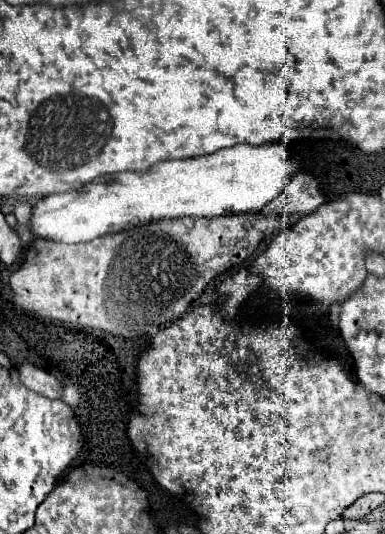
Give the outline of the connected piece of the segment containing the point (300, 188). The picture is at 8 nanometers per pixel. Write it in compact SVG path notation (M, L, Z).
M295 174L293 178L289 178L285 190L273 200L269 202L259 214L261 216L269 216L269 214L309 214L313 212L317 206L321 206L325 202L317 180L311 174Z

